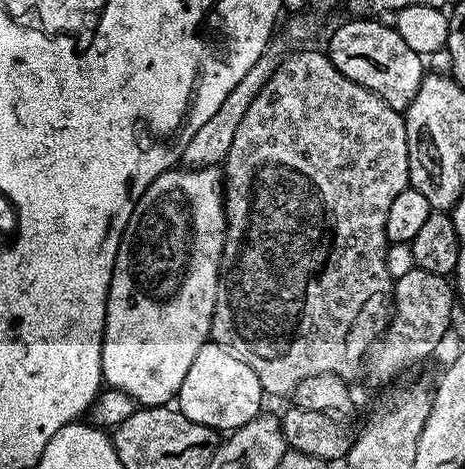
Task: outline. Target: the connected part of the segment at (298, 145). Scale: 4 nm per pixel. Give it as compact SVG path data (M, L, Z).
M308 48L289 53L270 76L270 80L266 80L258 96L254 96L250 108L246 108L246 116L242 116L242 124L238 124L238 132L234 132L234 144L230 144L230 152L222 163L226 183L224 212L228 215L228 230L224 233L220 287L216 293L216 311L212 313L210 338L246 360L246 364L254 368L258 384L262 384L264 393L268 396L290 396L298 388L298 384L302 384L302 380L306 380L308 376L322 376L322 372L342 376L345 380L358 377L360 370L362 374L362 367L374 343L381 337L389 321L394 297L394 279L386 268L390 245L386 236L386 215L390 213L390 204L396 199L398 192L409 189L410 186L410 156L404 114L390 108L386 100L362 88L362 84L354 84L354 80L342 76L342 72L334 68L323 49L304 49Z

